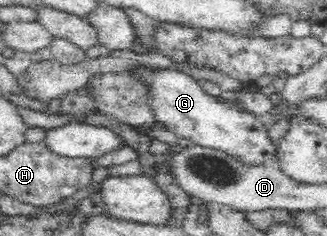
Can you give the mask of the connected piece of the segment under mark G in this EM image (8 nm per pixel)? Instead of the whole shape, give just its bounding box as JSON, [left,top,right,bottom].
[126,66,276,164]

